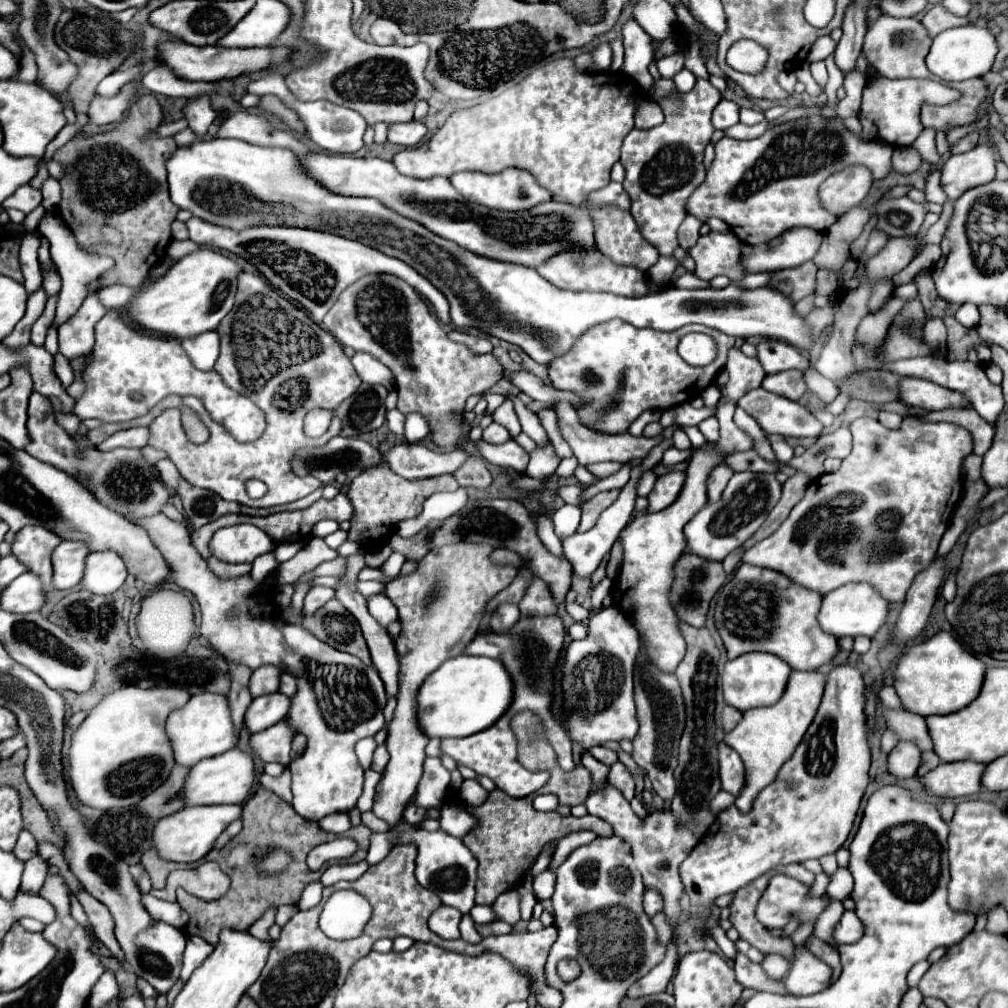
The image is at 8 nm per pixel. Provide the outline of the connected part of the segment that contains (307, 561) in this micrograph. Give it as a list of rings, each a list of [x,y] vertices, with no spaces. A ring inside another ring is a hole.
[[[313,537],[308,542],[308,546],[301,549],[293,558],[278,566],[276,571],[277,583],[294,583],[322,562],[334,560],[337,556],[337,551],[326,547],[322,538]]]

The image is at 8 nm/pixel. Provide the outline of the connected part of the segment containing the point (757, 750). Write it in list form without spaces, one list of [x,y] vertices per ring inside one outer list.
[[[793,671],[791,679],[787,681],[787,691],[783,693],[783,699],[779,699],[779,703],[743,713],[741,723],[725,735],[725,743],[741,755],[747,771],[747,785],[743,793],[739,793],[739,797],[735,799],[735,805],[739,811],[751,811],[755,795],[759,795],[759,791],[775,779],[779,767],[793,755],[795,747],[799,745],[809,723],[815,717],[815,711],[821,703],[823,687],[825,687],[823,673]]]

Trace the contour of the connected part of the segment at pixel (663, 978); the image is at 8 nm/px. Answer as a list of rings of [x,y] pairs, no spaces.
[[[669,945],[665,959],[655,969],[651,969],[645,977],[641,977],[637,983],[633,983],[627,991],[627,997],[629,999],[639,999],[639,997],[663,993],[671,975],[673,975],[673,971],[675,971],[677,959],[679,959],[679,955],[677,955],[675,945]]]

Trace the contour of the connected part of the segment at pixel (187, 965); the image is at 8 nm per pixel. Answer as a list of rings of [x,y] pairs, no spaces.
[[[187,937],[187,949],[183,955],[183,971],[181,977],[187,981],[191,977],[191,973],[213,953],[213,947],[199,939],[199,937]]]

